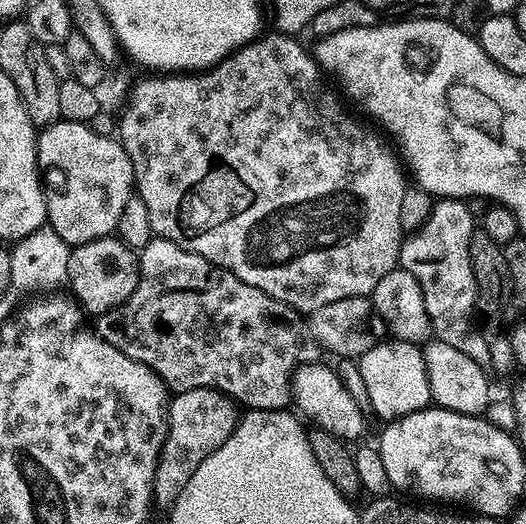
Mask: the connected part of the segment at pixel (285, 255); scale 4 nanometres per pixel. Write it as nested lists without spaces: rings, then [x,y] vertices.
[[[260,35],[244,48],[238,48],[226,56],[219,64],[198,72],[147,74],[144,80],[136,82],[123,108],[123,116],[121,112],[118,117],[117,139],[125,154],[129,154],[135,175],[134,191],[141,202],[145,202],[145,210],[149,210],[149,226],[158,239],[173,242],[205,258],[210,264],[229,270],[241,278],[241,282],[257,286],[257,290],[285,302],[300,314],[310,314],[341,298],[370,297],[377,282],[397,267],[399,246],[405,239],[401,224],[401,200],[409,184],[403,181],[405,168],[396,149],[374,127],[366,128],[361,121],[354,120],[347,113],[346,106],[339,101],[340,93],[323,81],[325,73],[314,55],[308,49],[306,52],[295,41],[298,39],[294,35],[274,35]]]

